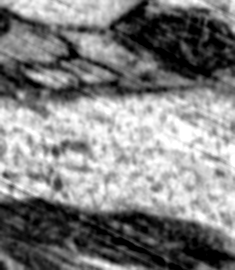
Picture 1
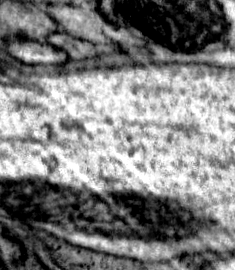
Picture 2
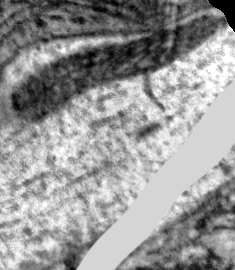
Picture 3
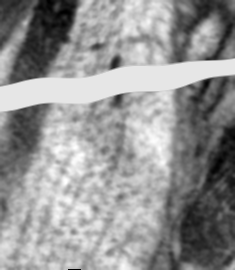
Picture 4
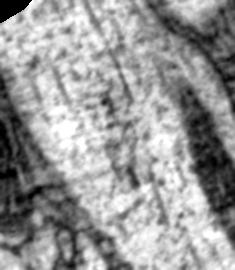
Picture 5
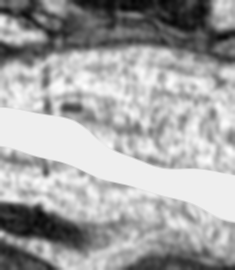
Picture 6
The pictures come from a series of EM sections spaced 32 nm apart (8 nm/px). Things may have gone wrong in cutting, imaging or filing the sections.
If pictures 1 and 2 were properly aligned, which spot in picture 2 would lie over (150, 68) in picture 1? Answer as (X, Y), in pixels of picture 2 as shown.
(143, 44)

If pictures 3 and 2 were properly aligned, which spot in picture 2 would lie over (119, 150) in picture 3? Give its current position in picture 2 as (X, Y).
(108, 126)

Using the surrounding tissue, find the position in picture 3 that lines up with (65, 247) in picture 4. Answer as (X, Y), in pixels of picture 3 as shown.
(7, 200)

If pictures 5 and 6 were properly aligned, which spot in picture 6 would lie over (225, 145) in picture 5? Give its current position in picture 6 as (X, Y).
(44, 243)

